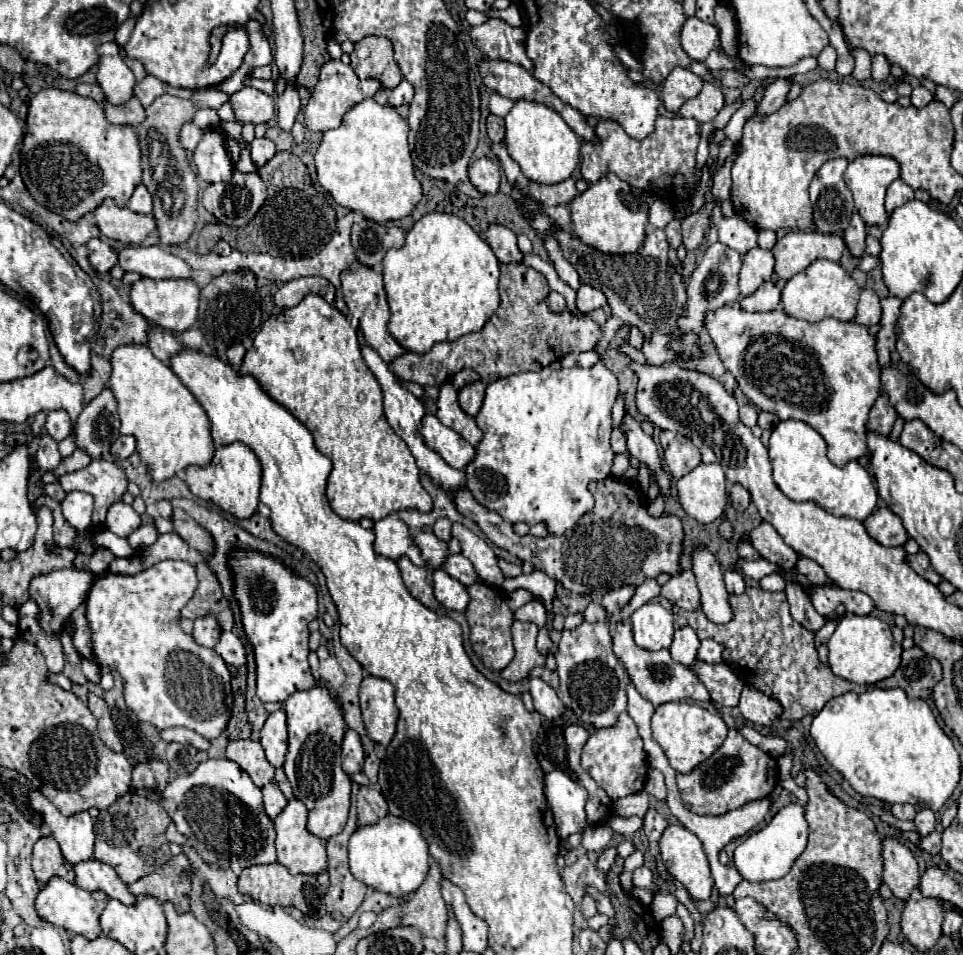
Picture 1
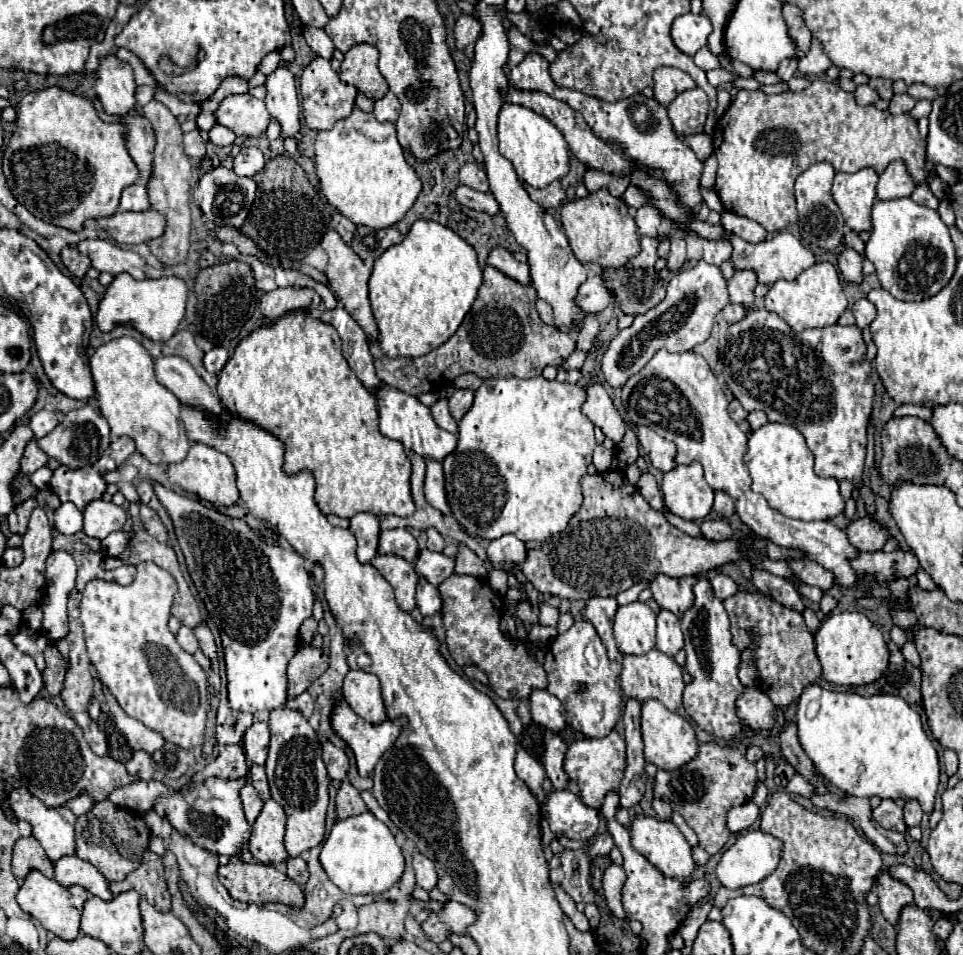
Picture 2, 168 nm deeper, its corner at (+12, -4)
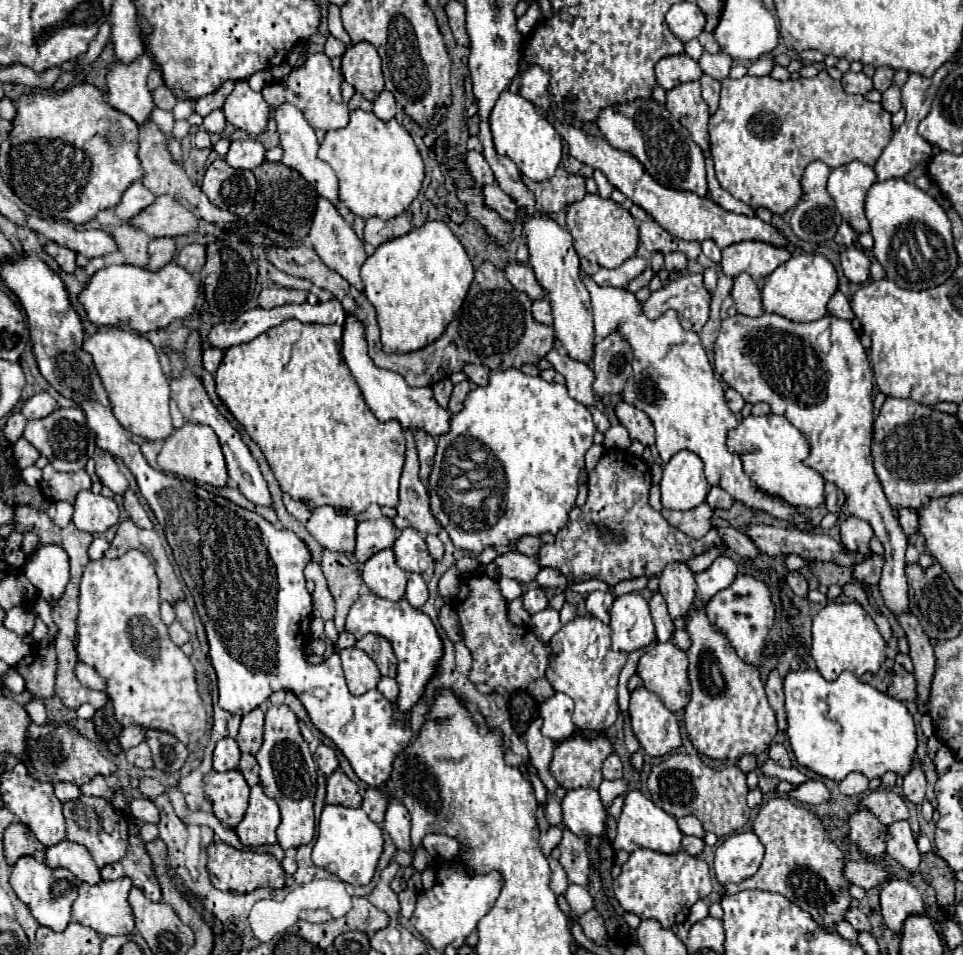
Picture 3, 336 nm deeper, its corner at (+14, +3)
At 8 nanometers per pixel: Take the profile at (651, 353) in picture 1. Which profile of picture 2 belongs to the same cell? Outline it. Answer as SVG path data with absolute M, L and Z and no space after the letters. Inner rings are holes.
M700 260L694 268L686 268L678 272L670 284L666 298L652 310L644 312L644 316L636 316L632 326L620 330L620 334L610 342L602 356L602 374L612 388L620 388L626 380L640 372L646 362L660 350L666 348L670 352L686 352L696 344L704 342L714 326L716 314L728 304L726 280L720 274L720 268L714 264L706 264Z

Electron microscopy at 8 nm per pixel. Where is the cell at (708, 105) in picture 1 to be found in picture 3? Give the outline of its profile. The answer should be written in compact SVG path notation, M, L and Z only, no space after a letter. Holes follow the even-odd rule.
M690 81L666 93L668 111L690 131L692 139L708 149L708 105L700 95L700 81Z

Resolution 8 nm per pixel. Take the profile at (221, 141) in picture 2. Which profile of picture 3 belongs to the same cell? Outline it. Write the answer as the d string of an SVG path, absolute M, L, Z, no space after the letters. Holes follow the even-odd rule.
M218 109L218 111L212 111L210 115L206 115L204 117L204 123L202 123L202 127L208 131L208 133L222 133L224 131L224 125L226 125L226 119L224 119L224 113Z

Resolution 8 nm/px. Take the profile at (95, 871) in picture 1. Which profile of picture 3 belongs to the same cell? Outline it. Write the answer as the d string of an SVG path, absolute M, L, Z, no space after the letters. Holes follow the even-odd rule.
M62 841L54 847L50 847L46 851L46 865L50 869L64 867L64 869L72 871L80 881L90 883L90 885L98 885L102 881L100 869L96 867L88 849L78 843L72 843L72 841Z

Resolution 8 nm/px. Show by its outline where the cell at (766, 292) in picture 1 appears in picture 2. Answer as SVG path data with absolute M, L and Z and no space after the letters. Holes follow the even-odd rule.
M726 304L722 310L722 314L724 314L726 322L730 324L730 322L739 321L746 314L746 310L742 306L738 306L738 304Z

